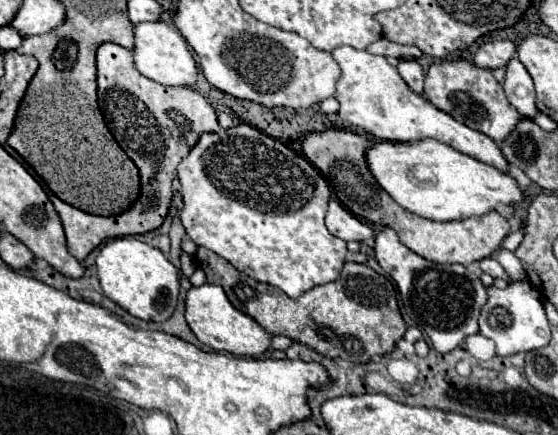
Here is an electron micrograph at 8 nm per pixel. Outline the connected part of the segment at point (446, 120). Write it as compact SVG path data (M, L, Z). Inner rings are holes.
M338 46L332 50L332 58L342 70L334 92L334 98L340 102L338 116L346 126L350 126L350 130L366 132L376 140L388 142L414 142L432 138L450 144L452 148L458 148L458 152L466 152L468 156L474 156L484 164L508 172L508 162L494 140L454 120L450 114L430 104L424 94L412 92L408 84L400 78L396 66L390 66L384 56L374 56L366 50L356 50L350 46Z

